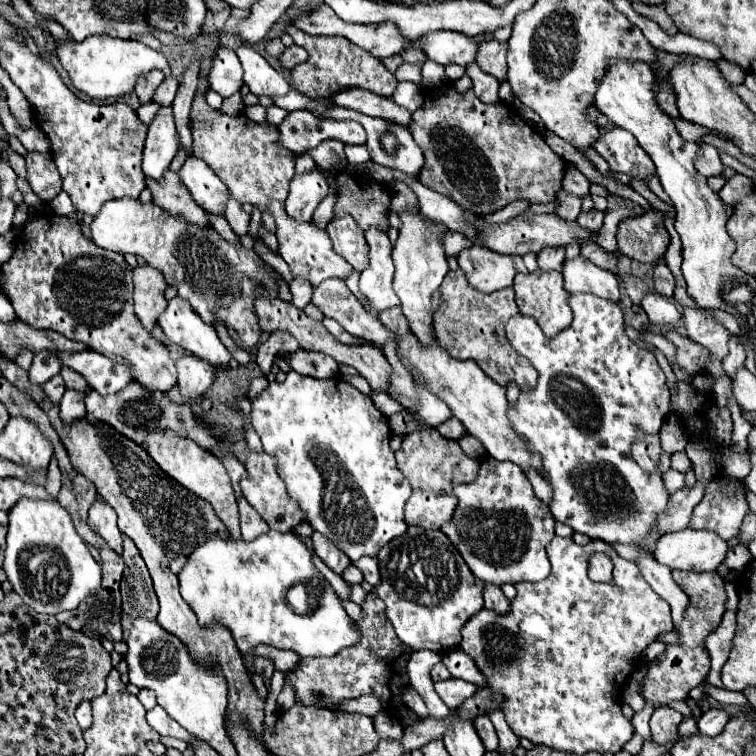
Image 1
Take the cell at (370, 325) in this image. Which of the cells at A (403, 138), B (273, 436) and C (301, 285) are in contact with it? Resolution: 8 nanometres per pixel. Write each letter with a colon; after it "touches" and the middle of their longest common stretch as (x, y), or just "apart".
A: apart
B: apart
C: touches (311, 295)

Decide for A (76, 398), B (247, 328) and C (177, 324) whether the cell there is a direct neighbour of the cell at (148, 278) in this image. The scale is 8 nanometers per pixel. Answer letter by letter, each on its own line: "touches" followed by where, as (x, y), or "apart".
A: apart
B: touches (161, 272)
C: touches (162, 311)

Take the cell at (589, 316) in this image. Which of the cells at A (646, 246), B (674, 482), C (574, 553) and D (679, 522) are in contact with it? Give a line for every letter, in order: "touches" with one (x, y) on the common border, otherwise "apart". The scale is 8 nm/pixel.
A: apart
B: touches (664, 484)
C: touches (601, 540)
D: touches (665, 513)

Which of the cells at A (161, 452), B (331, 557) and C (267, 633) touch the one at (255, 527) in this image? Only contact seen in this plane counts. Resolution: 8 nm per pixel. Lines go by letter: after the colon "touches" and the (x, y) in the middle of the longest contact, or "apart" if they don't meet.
A: touches (238, 518)
B: apart
C: touches (254, 538)

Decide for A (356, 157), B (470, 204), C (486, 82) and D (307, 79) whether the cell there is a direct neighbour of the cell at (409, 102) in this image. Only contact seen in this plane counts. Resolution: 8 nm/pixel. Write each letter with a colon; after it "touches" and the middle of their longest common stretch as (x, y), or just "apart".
A: apart
B: touches (422, 103)
C: apart
D: touches (395, 89)

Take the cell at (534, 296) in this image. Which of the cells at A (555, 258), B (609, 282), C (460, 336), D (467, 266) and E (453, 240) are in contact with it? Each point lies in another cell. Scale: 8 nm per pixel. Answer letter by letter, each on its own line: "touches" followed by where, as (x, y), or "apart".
A: touches (550, 270)
B: touches (563, 284)
C: touches (515, 299)
D: touches (516, 274)
E: apart

